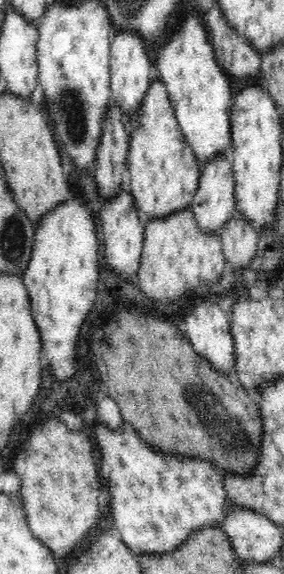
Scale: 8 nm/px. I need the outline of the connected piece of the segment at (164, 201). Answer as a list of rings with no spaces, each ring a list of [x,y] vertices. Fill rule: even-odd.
[[[155,74],[151,78],[145,101],[141,103],[131,125],[127,126],[130,141],[126,159],[131,176],[131,195],[143,225],[149,218],[165,217],[189,208],[201,177],[201,166],[193,148],[180,131],[166,85]]]

